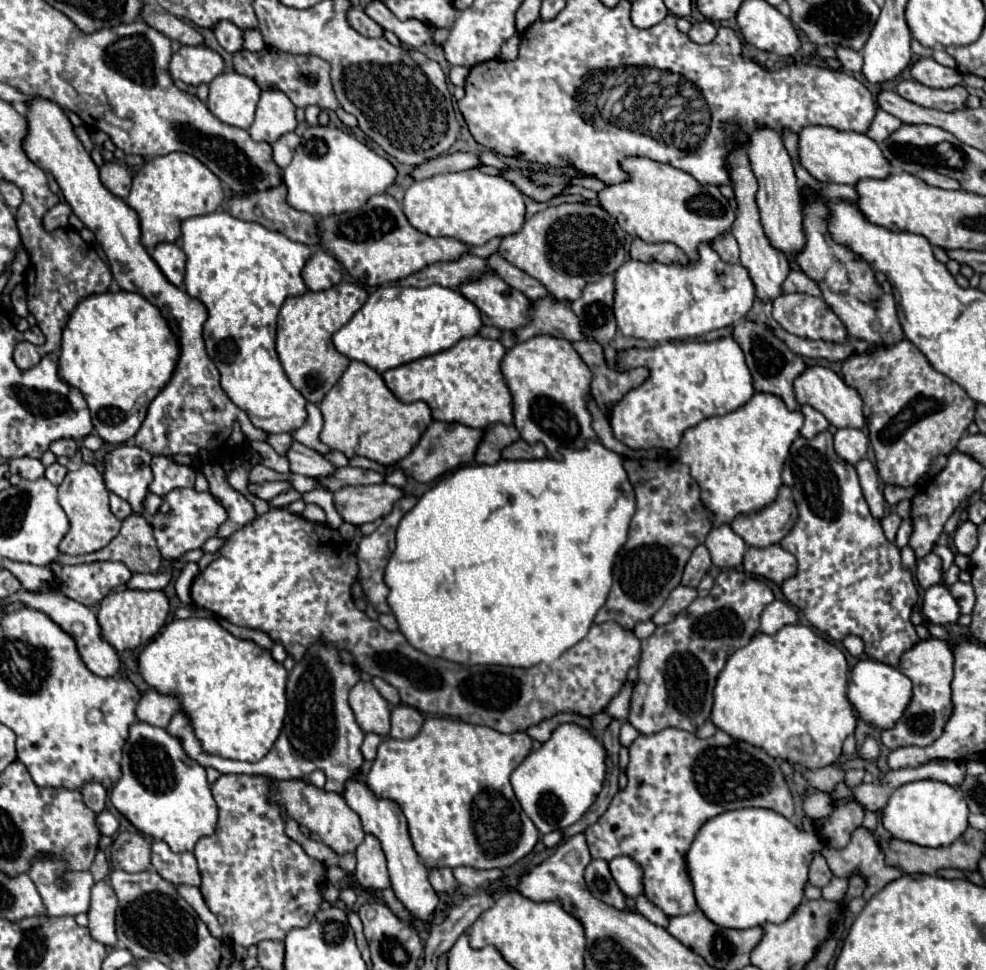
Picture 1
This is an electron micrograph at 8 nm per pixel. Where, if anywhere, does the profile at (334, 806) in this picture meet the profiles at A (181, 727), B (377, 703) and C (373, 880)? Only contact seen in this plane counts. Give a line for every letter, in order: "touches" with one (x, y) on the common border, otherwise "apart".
A: touches (284, 779)
B: apart
C: touches (360, 843)

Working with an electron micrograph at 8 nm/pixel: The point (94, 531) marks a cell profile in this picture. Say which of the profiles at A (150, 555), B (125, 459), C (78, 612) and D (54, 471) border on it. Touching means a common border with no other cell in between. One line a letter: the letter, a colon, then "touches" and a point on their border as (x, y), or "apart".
A: touches (95, 550)
B: touches (104, 483)
C: apart
D: touches (63, 478)

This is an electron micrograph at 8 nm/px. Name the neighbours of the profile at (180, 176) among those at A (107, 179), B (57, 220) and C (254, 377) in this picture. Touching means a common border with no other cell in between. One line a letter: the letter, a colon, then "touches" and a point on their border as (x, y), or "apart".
A: touches (130, 187)
B: apart
C: touches (195, 216)

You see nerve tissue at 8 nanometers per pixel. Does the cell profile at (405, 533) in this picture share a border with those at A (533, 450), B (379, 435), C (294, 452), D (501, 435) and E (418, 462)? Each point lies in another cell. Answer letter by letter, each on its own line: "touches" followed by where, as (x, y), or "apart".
A: touches (523, 458)
B: apart
C: apart
D: touches (487, 464)
E: touches (463, 465)

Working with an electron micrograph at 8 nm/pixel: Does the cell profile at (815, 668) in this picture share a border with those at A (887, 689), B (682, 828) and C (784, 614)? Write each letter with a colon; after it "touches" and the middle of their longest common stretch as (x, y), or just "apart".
A: touches (848, 697)
B: touches (749, 742)
C: touches (778, 629)

